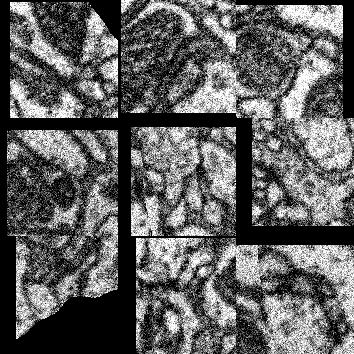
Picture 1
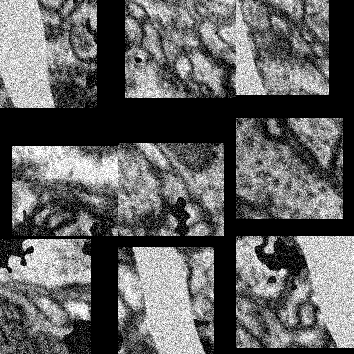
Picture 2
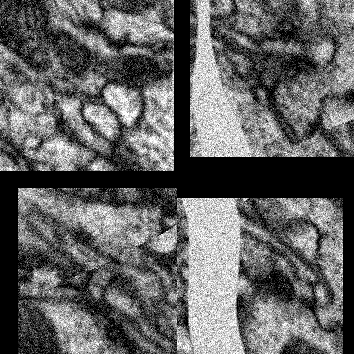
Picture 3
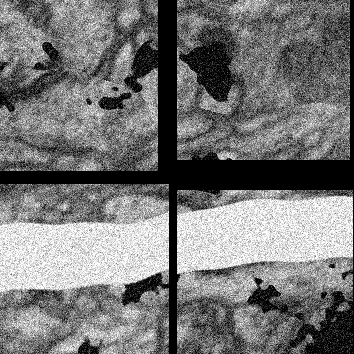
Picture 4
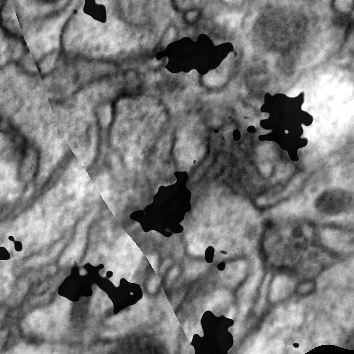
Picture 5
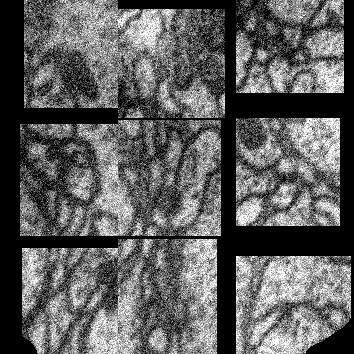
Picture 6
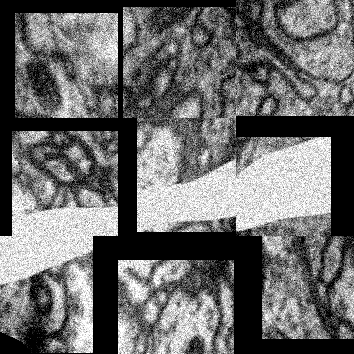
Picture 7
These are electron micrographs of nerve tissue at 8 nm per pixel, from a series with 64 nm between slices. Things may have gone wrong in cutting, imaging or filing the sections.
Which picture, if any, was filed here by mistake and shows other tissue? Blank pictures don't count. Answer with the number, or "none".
1

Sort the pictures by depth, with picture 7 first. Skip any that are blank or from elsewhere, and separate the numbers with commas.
7, 5, 6, 4, 2, 3

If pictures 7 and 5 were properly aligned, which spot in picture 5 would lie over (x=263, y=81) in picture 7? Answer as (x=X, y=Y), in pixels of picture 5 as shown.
(x=126, y=94)

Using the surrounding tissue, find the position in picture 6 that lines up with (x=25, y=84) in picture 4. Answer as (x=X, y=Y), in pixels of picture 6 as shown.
(x=257, y=303)

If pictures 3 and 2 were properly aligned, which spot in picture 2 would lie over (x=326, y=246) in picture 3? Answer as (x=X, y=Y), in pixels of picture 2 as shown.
(x=312, y=6)

